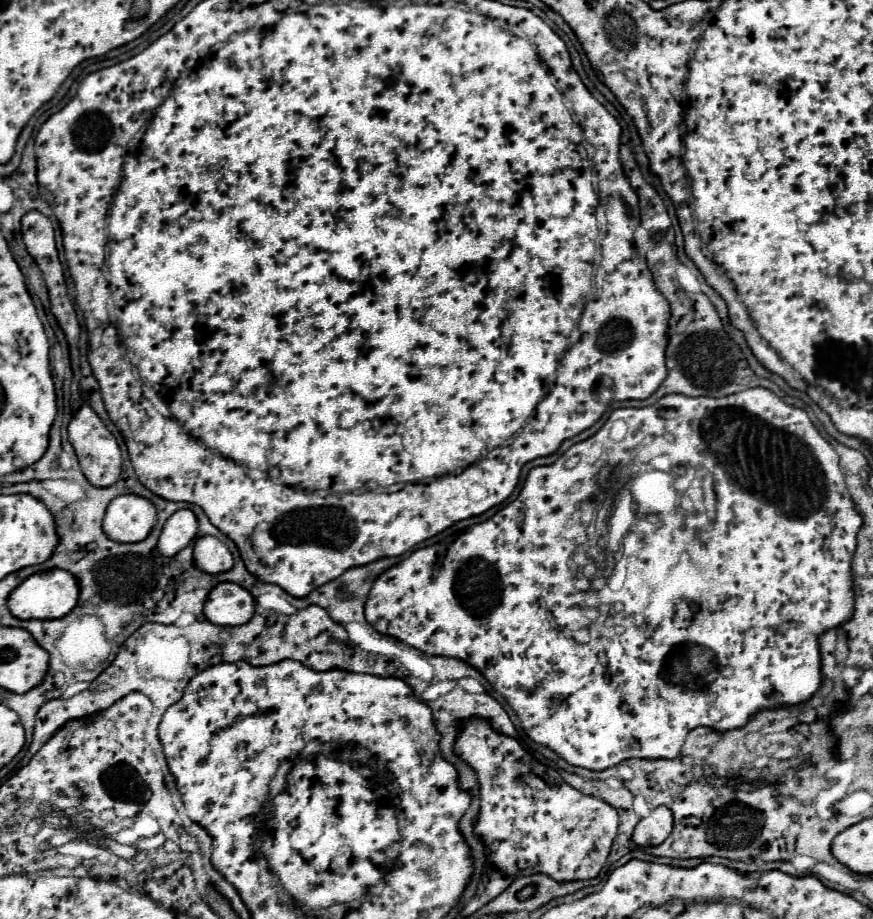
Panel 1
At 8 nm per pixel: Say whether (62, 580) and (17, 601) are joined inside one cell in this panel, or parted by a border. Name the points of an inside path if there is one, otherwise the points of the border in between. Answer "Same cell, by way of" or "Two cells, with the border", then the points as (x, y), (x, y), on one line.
Same cell, by way of (53, 578)

